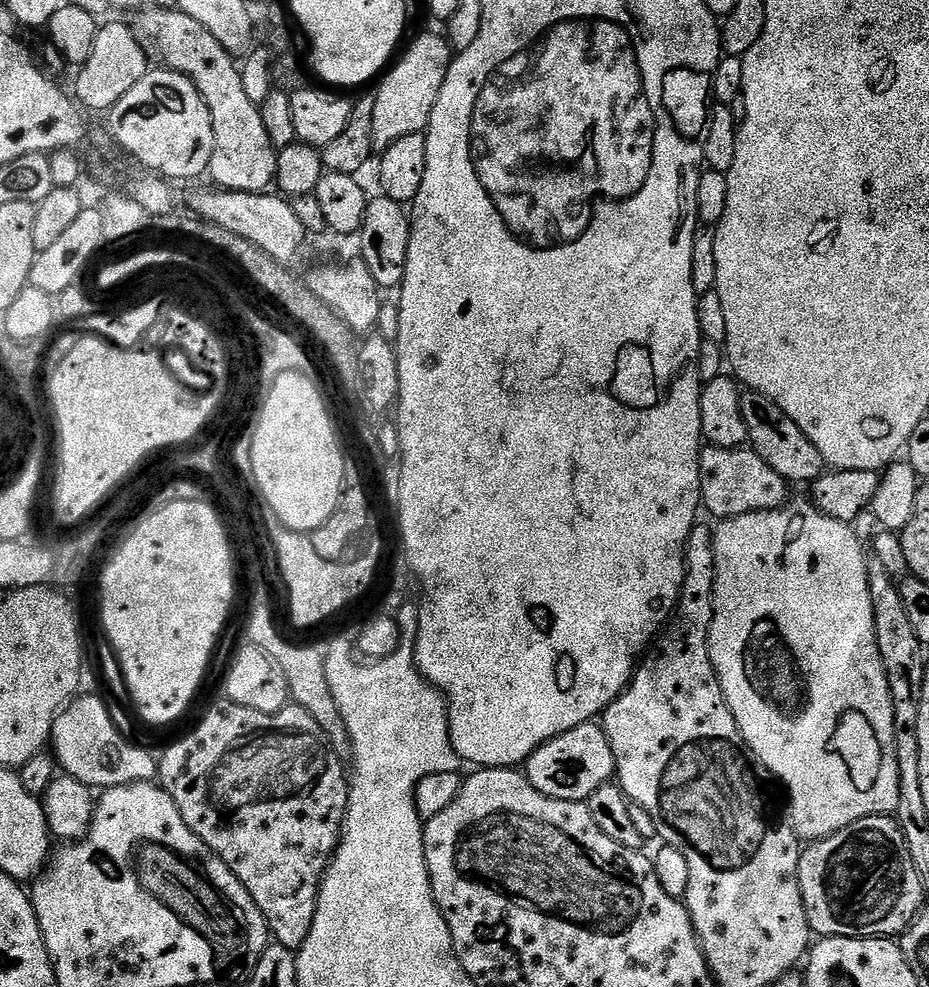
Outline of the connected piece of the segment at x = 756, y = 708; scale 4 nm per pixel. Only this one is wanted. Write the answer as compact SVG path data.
M793 499L782 508L774 510L766 510L765 512L747 512L741 516L736 516L732 520L722 520L715 525L714 550L716 551L716 585L714 586L714 622L710 626L710 638L708 639L708 649L710 650L710 662L716 671L718 682L722 686L722 694L726 698L726 702L730 706L730 714L734 714L734 722L738 722L738 730L742 734L742 738L746 742L746 746L750 746L750 750L754 753L760 762L761 769L765 773L773 772L777 776L775 779L788 787L788 800L792 803L792 820L790 826L796 832L797 837L804 842L815 842L825 840L828 836L833 836L838 830L842 830L846 826L850 826L854 822L858 822L862 818L866 818L870 814L892 814L895 813L900 798L900 778L898 776L898 758L896 757L896 731L894 730L894 702L890 698L890 686L886 678L886 670L884 663L880 657L878 650L878 638L874 634L874 602L870 602L870 582L868 581L868 562L869 557L864 556L864 548L866 552L866 544L856 537L855 527L852 524L843 524L841 520L830 518L826 514L822 514L811 499L804 500Z

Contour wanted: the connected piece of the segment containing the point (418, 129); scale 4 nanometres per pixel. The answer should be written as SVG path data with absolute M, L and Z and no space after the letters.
M432 32L418 37L408 49L406 48L403 49L404 57L402 52L399 59L383 73L379 81L380 89L375 89L374 92L376 101L374 102L372 143L380 150L389 148L394 142L398 142L398 138L406 138L410 134L421 134L427 129L430 114L442 90L442 82L446 82L448 67L454 59L452 45L443 35L435 36Z

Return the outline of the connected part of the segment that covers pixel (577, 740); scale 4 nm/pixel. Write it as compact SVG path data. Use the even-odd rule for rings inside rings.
M589 722L566 730L534 750L534 754L526 762L526 775L534 790L550 798L587 802L603 784L615 777L616 759L603 727L599 723Z

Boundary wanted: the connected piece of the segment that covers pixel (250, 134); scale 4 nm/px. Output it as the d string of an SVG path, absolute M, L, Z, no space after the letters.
M178 7L157 8L147 13L148 28L156 39L156 48L165 60L167 67L173 72L180 72L198 90L198 94L206 102L210 110L210 118L214 122L214 154L208 167L211 183L229 192L268 192L273 187L276 178L277 149L266 134L266 126L262 126L262 114L242 87L242 74L234 61L233 53L227 52L218 44L210 30L190 18L188 13L181 12Z

